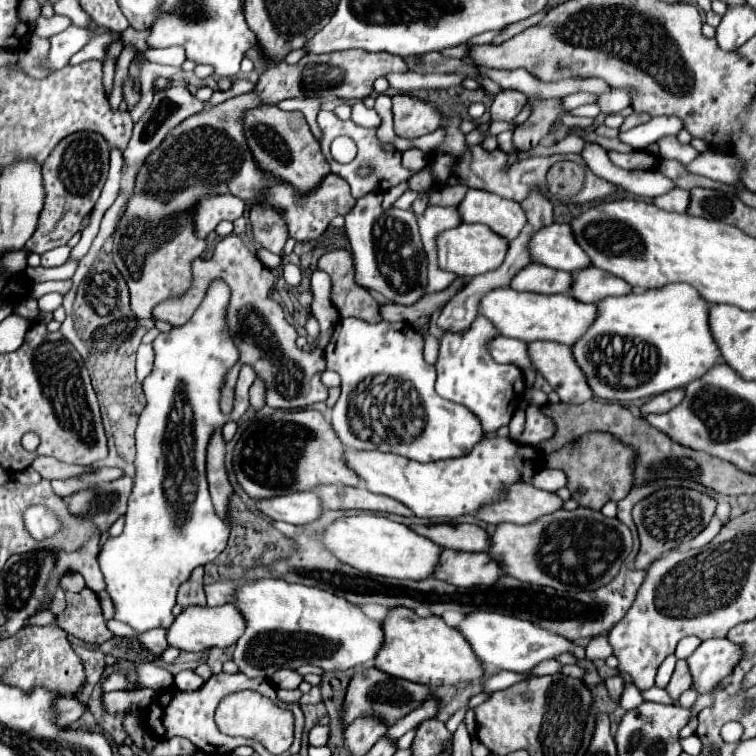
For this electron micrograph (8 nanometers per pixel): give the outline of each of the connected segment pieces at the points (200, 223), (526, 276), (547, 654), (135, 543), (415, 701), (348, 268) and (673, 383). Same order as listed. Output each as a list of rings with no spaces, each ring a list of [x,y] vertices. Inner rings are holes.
[[[208,194],[194,204],[194,234],[206,238],[222,220],[238,220],[244,212],[244,202],[230,194]]]
[[[538,262],[522,268],[514,280],[512,288],[514,290],[524,290],[524,292],[538,292],[538,294],[566,294],[570,292],[572,286],[572,274],[554,270],[550,266],[542,266]]]
[[[472,612],[456,628],[466,636],[466,640],[474,648],[478,660],[492,674],[502,670],[528,674],[540,662],[554,660],[560,654],[574,654],[576,658],[582,658],[582,646],[578,646],[576,642],[572,642],[552,630],[546,630],[534,622],[520,620],[514,616],[506,616],[506,614]]]
[[[212,280],[210,286],[208,286],[208,292],[202,300],[202,304],[198,306],[198,310],[194,312],[194,318],[190,318],[184,326],[178,326],[178,328],[172,328],[170,332],[166,334],[158,334],[156,340],[152,342],[154,346],[154,354],[156,354],[156,360],[154,360],[154,368],[150,372],[150,376],[144,380],[144,394],[146,394],[146,406],[144,410],[140,412],[138,416],[138,428],[136,428],[136,448],[138,448],[138,454],[136,454],[136,476],[134,476],[134,488],[132,488],[132,494],[130,494],[130,500],[128,500],[128,512],[126,512],[126,524],[124,524],[124,530],[120,536],[116,538],[108,538],[100,550],[100,556],[98,556],[98,562],[100,562],[100,570],[104,574],[104,580],[106,580],[106,592],[110,594],[110,598],[114,600],[116,604],[116,614],[114,618],[120,620],[120,622],[126,622],[130,628],[134,628],[136,632],[146,632],[146,630],[152,630],[152,628],[168,628],[172,622],[174,622],[174,614],[172,614],[172,608],[176,604],[176,592],[178,592],[178,586],[182,582],[186,582],[192,574],[192,570],[196,566],[204,566],[208,562],[212,562],[224,548],[226,548],[226,542],[228,542],[228,524],[224,524],[214,508],[212,508],[212,502],[210,502],[210,492],[208,492],[208,482],[206,482],[206,448],[210,444],[210,438],[212,434],[222,428],[226,422],[230,422],[230,414],[222,414],[220,412],[220,396],[222,396],[222,386],[226,384],[226,374],[228,370],[232,368],[232,364],[238,362],[238,348],[234,346],[234,340],[230,336],[230,330],[228,330],[228,320],[226,320],[226,308],[228,308],[228,302],[230,302],[230,288],[224,280]]]
[[[376,666],[354,672],[342,704],[342,728],[348,728],[356,718],[376,718],[386,726],[394,726],[398,720],[402,720],[406,714],[410,714],[430,698],[434,698],[434,694],[428,686],[394,678],[390,674],[384,674]]]
[[[332,250],[318,260],[318,270],[324,270],[332,278],[332,302],[340,312],[340,318],[356,316],[370,324],[382,322],[380,304],[368,290],[354,286],[354,266],[348,250]]]
[[[674,284],[674,286],[664,286],[664,288],[658,288],[658,290],[640,290],[640,292],[634,292],[634,294],[626,294],[626,296],[606,298],[606,300],[598,302],[596,306],[598,306],[598,318],[594,320],[590,330],[584,334],[582,342],[574,344],[572,352],[574,352],[578,366],[586,372],[586,378],[590,380],[594,396],[600,398],[600,400],[632,402],[632,400],[638,400],[638,398],[652,398],[652,396],[664,394],[668,390],[686,388],[690,382],[702,378],[702,374],[706,374],[722,358],[718,344],[716,344],[716,340],[710,332],[710,324],[708,324],[710,304],[698,294],[698,290],[694,290],[694,286]],[[612,336],[622,338],[622,342],[624,342],[622,356],[628,358],[628,362],[624,362],[628,368],[624,366],[622,370],[616,372],[614,384],[606,376],[606,362],[600,362],[600,356],[604,352],[602,338],[608,340]]]

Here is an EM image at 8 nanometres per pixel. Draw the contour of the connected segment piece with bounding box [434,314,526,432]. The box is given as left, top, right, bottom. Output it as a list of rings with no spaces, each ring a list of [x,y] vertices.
[[[478,314],[472,326],[464,332],[444,332],[438,348],[438,360],[436,360],[436,392],[452,402],[464,404],[468,410],[472,410],[486,432],[496,432],[500,426],[508,424],[516,408],[520,406],[520,400],[524,398],[524,376],[516,366],[510,364],[498,364],[490,356],[490,342],[498,338],[498,328],[484,318],[484,314]]]

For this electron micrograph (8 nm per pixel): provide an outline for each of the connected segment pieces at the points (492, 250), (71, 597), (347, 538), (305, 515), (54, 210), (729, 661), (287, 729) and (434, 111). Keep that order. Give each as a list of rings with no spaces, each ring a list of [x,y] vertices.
[[[462,224],[458,228],[446,230],[438,236],[438,264],[442,270],[450,270],[456,276],[472,278],[490,270],[496,270],[508,252],[508,240],[486,224]]]
[[[88,588],[80,594],[66,594],[66,610],[56,618],[56,624],[90,644],[102,644],[114,636],[106,626],[96,594]]]
[[[370,512],[336,520],[326,528],[322,542],[340,562],[354,566],[360,572],[400,580],[424,580],[432,576],[444,550],[432,540],[416,534],[412,528]]]
[[[298,492],[282,498],[258,500],[258,510],[272,520],[282,520],[288,524],[310,524],[322,514],[322,500],[316,492]]]
[[[74,134],[64,138],[42,166],[46,200],[38,218],[36,232],[26,242],[26,250],[44,254],[56,246],[64,246],[76,232],[80,232],[82,218],[94,208],[108,176],[110,146],[100,134]]]
[[[728,638],[704,640],[698,650],[686,660],[690,674],[696,682],[696,690],[700,694],[712,690],[738,666],[744,654],[744,648]]]
[[[238,692],[224,698],[216,710],[216,722],[224,734],[258,740],[272,754],[282,754],[292,744],[292,732],[294,732],[292,714],[254,692]]]
[[[406,94],[392,96],[394,130],[402,138],[420,138],[434,132],[442,122],[442,112],[428,100]]]

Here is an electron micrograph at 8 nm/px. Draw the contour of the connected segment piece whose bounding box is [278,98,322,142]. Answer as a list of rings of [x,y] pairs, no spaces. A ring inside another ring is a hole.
[[[288,98],[288,100],[282,100],[278,102],[280,108],[292,108],[292,110],[302,110],[302,114],[306,116],[306,122],[310,124],[312,128],[312,134],[316,136],[318,142],[322,142],[322,136],[320,136],[320,128],[316,124],[316,114],[320,110],[320,100],[318,98]]]

